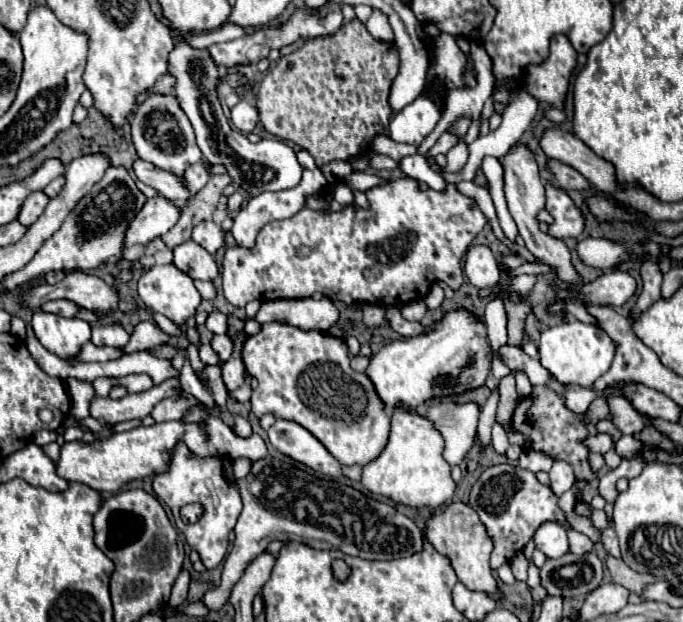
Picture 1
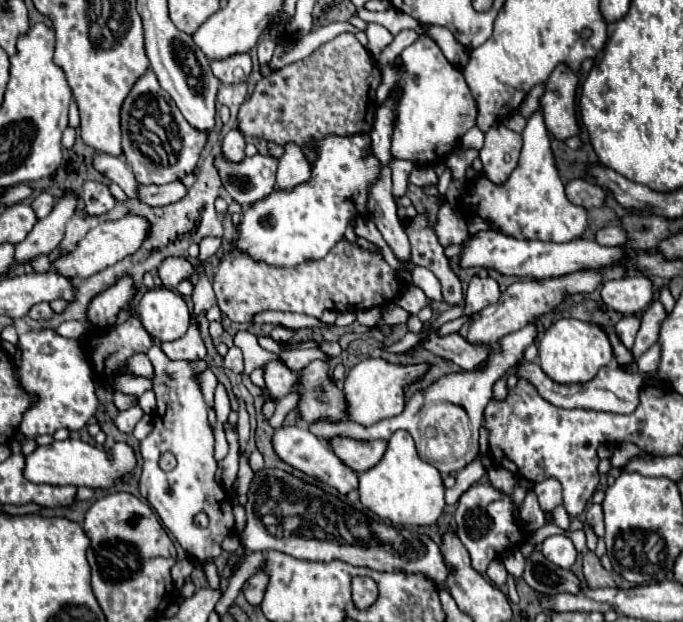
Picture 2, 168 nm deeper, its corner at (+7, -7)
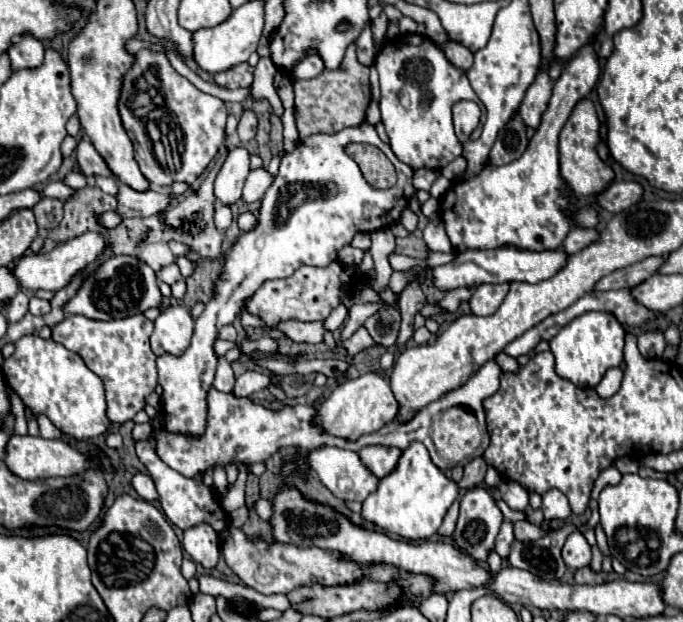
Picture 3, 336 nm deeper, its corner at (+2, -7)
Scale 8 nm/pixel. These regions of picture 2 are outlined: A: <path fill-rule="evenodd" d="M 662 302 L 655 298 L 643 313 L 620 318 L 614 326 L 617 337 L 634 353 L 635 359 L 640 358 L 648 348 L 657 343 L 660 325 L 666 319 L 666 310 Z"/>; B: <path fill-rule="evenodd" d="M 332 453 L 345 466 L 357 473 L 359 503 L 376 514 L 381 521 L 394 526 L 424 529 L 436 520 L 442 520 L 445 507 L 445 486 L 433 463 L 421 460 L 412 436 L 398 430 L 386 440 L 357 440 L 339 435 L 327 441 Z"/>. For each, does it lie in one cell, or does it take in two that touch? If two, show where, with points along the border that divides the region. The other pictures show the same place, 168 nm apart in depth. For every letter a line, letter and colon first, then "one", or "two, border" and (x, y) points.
A: two, border (640, 314), (640, 324), (634, 335), (631, 348)
B: two, border (387, 441), (385, 450), (379, 460), (373, 466), (357, 474)

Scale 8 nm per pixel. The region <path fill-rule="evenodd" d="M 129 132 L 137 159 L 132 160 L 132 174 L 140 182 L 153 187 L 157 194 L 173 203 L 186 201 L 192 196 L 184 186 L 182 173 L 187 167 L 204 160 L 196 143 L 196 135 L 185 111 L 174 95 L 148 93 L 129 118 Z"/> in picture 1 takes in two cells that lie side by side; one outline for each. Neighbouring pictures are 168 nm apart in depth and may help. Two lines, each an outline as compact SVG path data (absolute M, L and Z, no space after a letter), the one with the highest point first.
M148 93L130 116L128 129L138 158L153 163L163 171L182 176L187 167L204 160L191 122L174 95Z
M137 158L132 160L131 170L136 179L153 187L157 194L173 203L186 201L192 196L192 193L184 186L182 176L174 175L170 171L163 171L163 169L155 167L153 163Z

